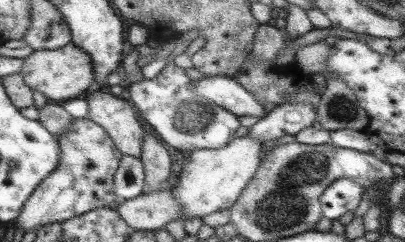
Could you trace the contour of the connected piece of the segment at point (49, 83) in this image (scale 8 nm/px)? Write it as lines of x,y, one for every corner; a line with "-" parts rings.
71,42
59,49
33,50
23,58
19,72
23,83
28,85
30,90
39,91
49,102
60,104
67,99
75,99
93,81
93,65
89,55
77,49

